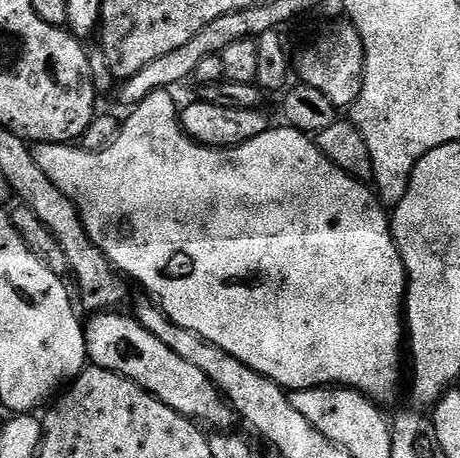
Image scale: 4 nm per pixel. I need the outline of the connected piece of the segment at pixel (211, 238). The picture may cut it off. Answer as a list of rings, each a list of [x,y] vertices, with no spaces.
[[[170,92],[154,93],[149,95],[142,101],[140,105],[134,106],[130,110],[131,118],[122,122],[119,137],[109,147],[105,147],[96,153],[90,153],[89,150],[76,147],[71,143],[62,141],[40,141],[32,148],[31,154],[33,159],[37,159],[37,167],[41,167],[45,171],[45,175],[56,185],[57,191],[65,193],[71,202],[77,207],[80,219],[83,220],[85,231],[89,235],[89,239],[93,239],[93,243],[100,251],[106,255],[112,265],[124,278],[136,281],[140,285],[142,292],[150,297],[160,309],[163,310],[165,316],[182,329],[191,329],[197,335],[201,335],[201,339],[205,339],[209,343],[213,343],[221,351],[225,351],[229,355],[233,355],[233,359],[237,359],[241,363],[245,363],[245,367],[249,367],[254,373],[260,373],[263,377],[268,377],[273,383],[277,383],[285,390],[294,391],[296,389],[318,389],[320,387],[346,387],[356,389],[357,392],[363,393],[364,396],[370,398],[376,403],[384,403],[383,401],[391,401],[395,397],[395,392],[399,389],[399,364],[405,361],[405,298],[407,295],[407,272],[405,271],[405,263],[401,259],[399,249],[395,246],[395,236],[391,233],[391,223],[389,220],[388,210],[383,206],[374,192],[369,193],[364,182],[355,180],[343,170],[334,168],[331,161],[323,154],[317,151],[316,142],[312,140],[308,134],[299,133],[290,127],[282,127],[283,129],[268,128],[267,132],[262,133],[257,139],[249,139],[240,145],[232,145],[229,149],[213,149],[209,145],[200,145],[193,137],[188,137],[187,132],[181,124],[181,109],[171,98]]]

